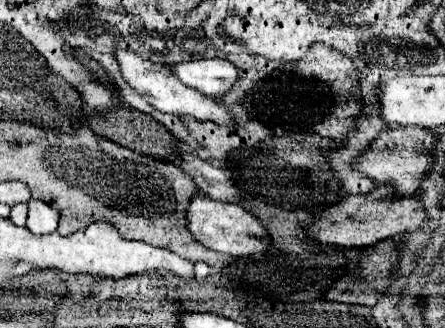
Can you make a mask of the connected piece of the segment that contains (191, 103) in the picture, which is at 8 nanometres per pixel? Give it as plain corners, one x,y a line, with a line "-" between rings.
117,50
115,52
115,60
119,64
119,70
123,74
123,80
139,94
143,96
155,110
159,112
167,112
167,114
189,114
197,120
211,120
215,124
221,124
221,126
233,126
233,120
231,120
231,114
225,110
225,106
215,100
213,96
205,96
197,90
189,90
189,86
181,84
173,74
171,74
171,68
165,66
165,64
157,64
157,62
151,62
151,60
145,60
133,52
127,52
127,50

